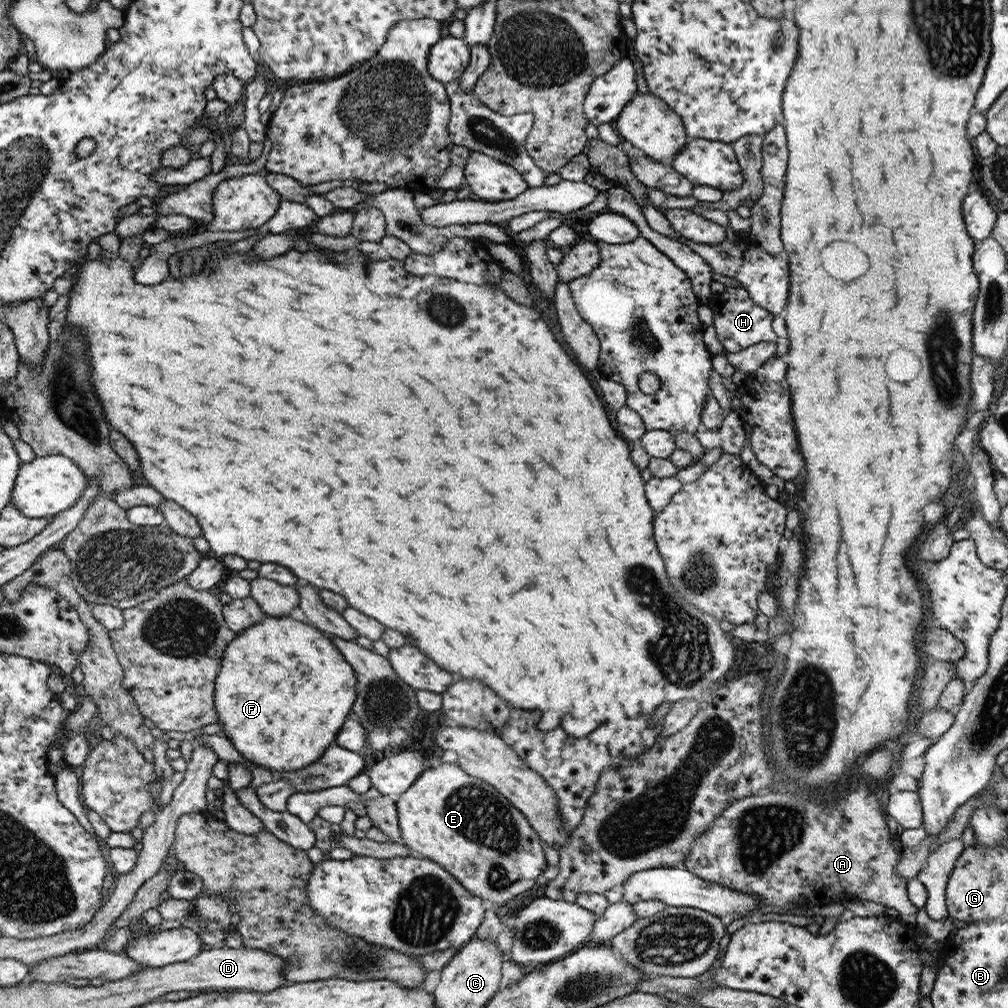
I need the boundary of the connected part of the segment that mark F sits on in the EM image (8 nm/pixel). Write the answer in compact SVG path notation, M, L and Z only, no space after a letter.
M298 613L275 617L274 615L266 616L260 619L258 623L248 627L245 631L238 634L232 646L228 647L228 654L224 654L224 670L220 670L220 682L215 682L216 706L220 706L220 721L224 727L226 737L234 743L236 750L240 751L244 759L264 768L278 772L296 771L296 769L306 769L315 764L324 752L327 752L328 745L335 742L340 729L343 729L344 722L353 710L352 704L355 704L358 696L358 676L355 670L346 659L343 658L339 647L335 645L330 637L326 638L320 629L317 629L310 622L302 618Z

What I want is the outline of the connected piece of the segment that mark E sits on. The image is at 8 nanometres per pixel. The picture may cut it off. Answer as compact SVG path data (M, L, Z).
M442 763L436 768L424 769L420 776L416 778L415 782L401 795L400 798L395 799L397 815L400 827L400 838L404 840L404 844L416 856L428 858L443 866L466 890L473 895L480 897L488 905L499 906L504 905L508 900L516 898L518 894L526 892L536 887L536 878L539 874L547 869L548 864L544 856L544 843L540 836L536 834L536 830L530 826L528 818L524 816L508 799L502 794L499 794L494 786L483 782L480 778L473 777L471 774L464 772L458 763Z

